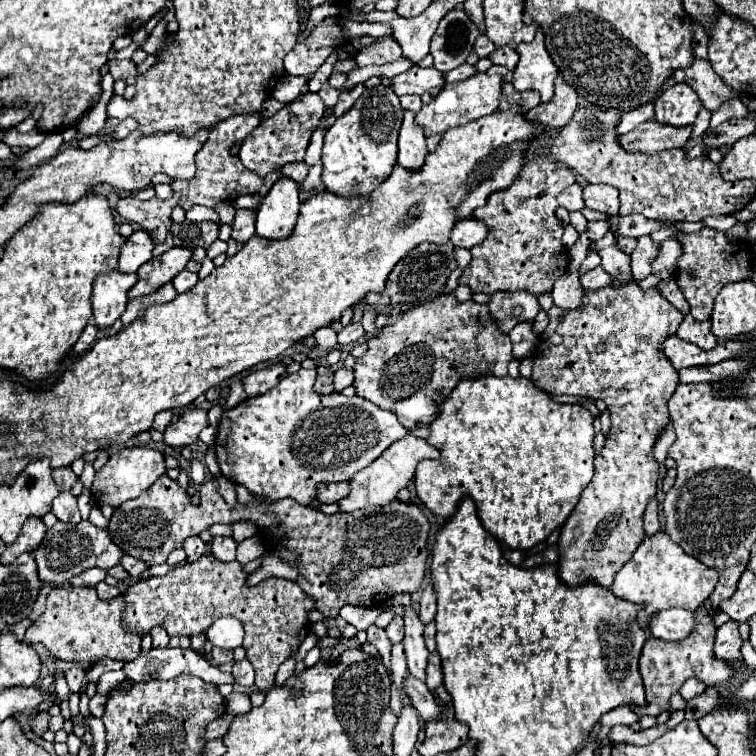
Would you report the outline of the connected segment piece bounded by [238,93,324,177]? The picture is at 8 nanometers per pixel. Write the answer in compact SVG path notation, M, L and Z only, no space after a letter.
M304 93L298 95L288 107L280 109L272 119L264 119L262 125L258 125L242 143L240 147L240 161L250 171L258 173L260 177L266 177L270 171L280 171L286 163L302 161L306 147L310 143L310 137L314 129L320 123L320 117L324 115L324 103L320 95L316 93Z

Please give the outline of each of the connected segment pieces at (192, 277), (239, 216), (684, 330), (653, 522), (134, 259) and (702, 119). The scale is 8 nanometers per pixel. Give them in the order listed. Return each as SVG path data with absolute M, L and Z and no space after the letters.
M186 269L180 271L180 273L172 279L172 285L176 287L178 293L184 293L184 291L192 289L196 283L198 283L198 275L196 275L196 273L190 273L190 271L186 271Z
M238 209L232 225L232 239L246 243L256 235L256 213L252 209Z
M692 315L684 317L684 321L680 323L680 327L676 331L676 337L694 343L700 349L712 349L716 345L716 337L710 333L710 321L694 323Z
M652 499L646 507L646 513L644 513L644 533L650 537L650 535L656 535L660 531L660 521L658 521L658 503L656 499Z
M142 229L134 231L126 239L126 243L122 245L118 271L122 271L122 273L136 273L140 265L144 265L146 261L152 259L152 249L154 249L154 243L148 239L148 235Z
M702 109L702 111L698 113L694 125L692 125L692 137L700 137L700 135L708 129L708 125L710 125L710 111Z

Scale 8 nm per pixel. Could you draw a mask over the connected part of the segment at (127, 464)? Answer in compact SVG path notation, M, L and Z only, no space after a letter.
M148 447L122 449L120 453L110 455L108 463L96 473L96 479L92 485L92 497L98 505L120 507L124 501L136 499L142 491L146 491L164 473L166 473L166 465L164 465L164 455L160 451L148 449Z

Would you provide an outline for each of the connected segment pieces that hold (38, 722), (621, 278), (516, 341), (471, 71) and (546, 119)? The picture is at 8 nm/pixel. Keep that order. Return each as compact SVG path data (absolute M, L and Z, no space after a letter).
M44 711L44 713L38 713L32 723L30 723L30 729L36 733L36 735L42 735L46 729L48 729L48 721L50 721L50 715Z
M608 231L606 237L598 239L596 243L590 243L590 249L594 249L602 257L602 269L612 275L612 287L624 287L632 281L630 271L630 255L622 253L618 247L614 247L616 235Z
M524 322L516 325L516 329L510 333L512 341L512 354L515 359L521 360L532 356L538 344L538 337L532 330L533 322Z
M464 63L464 65L456 67L454 71L446 73L446 81L448 81L448 83L452 83L452 81L464 81L464 79L468 79L468 77L472 77L472 75L476 75L476 73L478 73L478 71L476 71L472 65Z
M558 77L554 99L546 105L538 105L532 111L528 111L526 119L532 123L538 123L542 127L560 129L566 123L570 123L576 107L578 107L578 93L562 77Z

